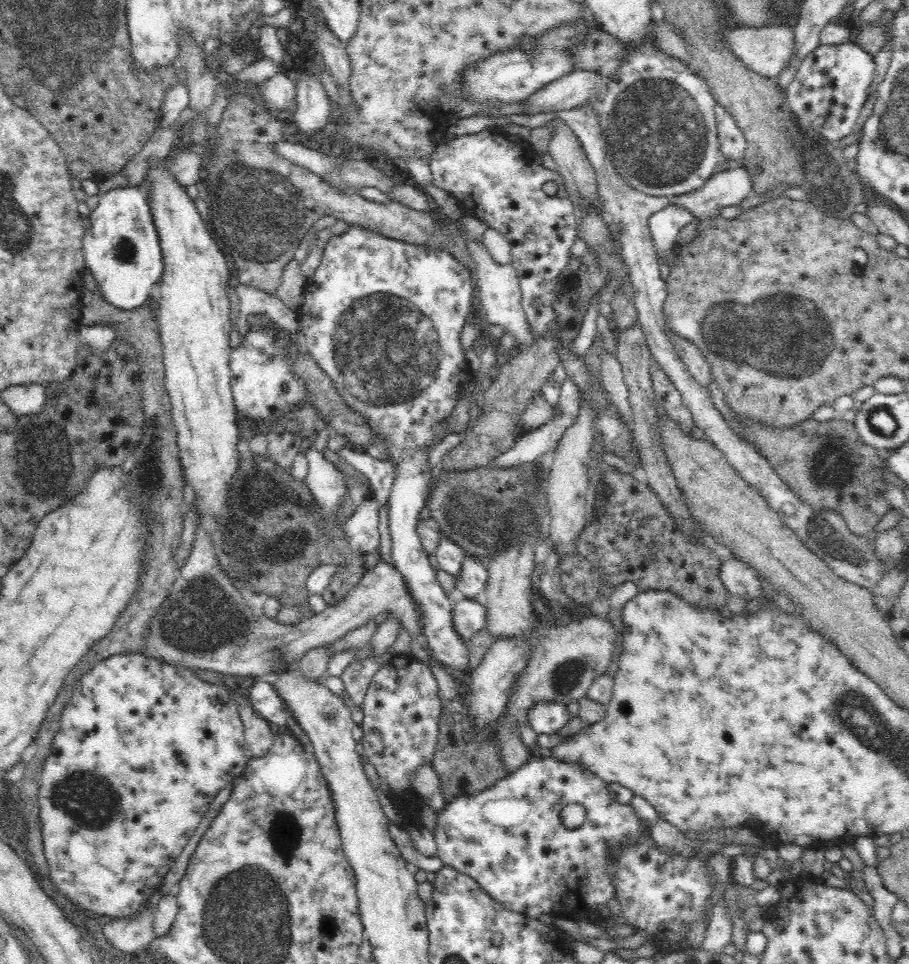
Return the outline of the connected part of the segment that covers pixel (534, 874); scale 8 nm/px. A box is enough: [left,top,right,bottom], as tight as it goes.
[433,756,645,925]

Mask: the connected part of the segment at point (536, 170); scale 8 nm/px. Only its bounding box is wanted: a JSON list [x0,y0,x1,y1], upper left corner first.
[428,127,577,336]

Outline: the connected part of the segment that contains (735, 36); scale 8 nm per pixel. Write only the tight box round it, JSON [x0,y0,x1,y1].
[720,24,794,79]

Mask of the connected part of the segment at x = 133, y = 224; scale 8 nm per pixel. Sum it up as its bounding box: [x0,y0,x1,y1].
[82,187,164,311]

